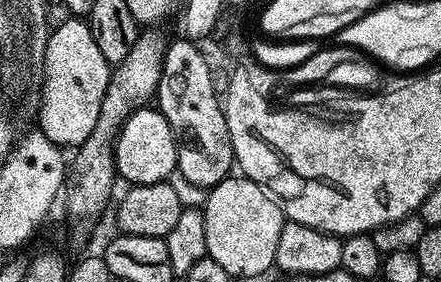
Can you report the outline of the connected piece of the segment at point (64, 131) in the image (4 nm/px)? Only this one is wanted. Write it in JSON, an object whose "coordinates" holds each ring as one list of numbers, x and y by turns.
{"coordinates":[[67,17,59,28,47,36,43,66,43,100,39,106,38,130,60,149,78,148,93,133,101,101,111,80,113,67,101,57,97,41,93,41,90,22,79,17]]}

